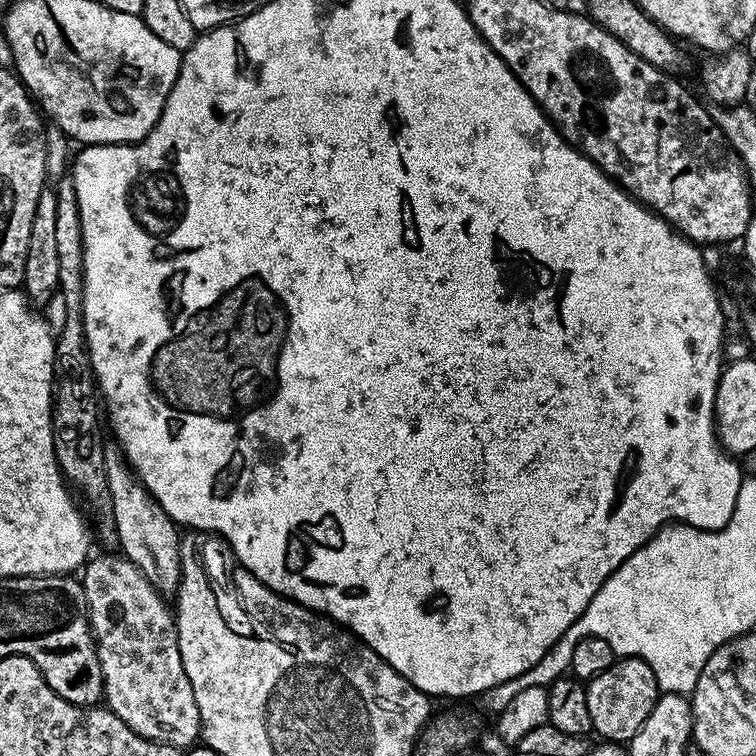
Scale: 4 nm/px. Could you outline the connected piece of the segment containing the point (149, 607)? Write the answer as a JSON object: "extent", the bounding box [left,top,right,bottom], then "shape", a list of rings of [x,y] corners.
{"extent":[82,556,201,750],"shape":[[[96,556],[83,565],[82,583],[88,607],[88,626],[96,639],[98,662],[104,675],[103,703],[109,712],[114,713],[134,734],[147,740],[157,740],[159,744],[169,744],[181,750],[187,750],[201,739],[200,711],[198,702],[194,702],[194,690],[186,670],[182,666],[182,654],[178,650],[176,617],[165,597],[138,570],[127,556]]]}

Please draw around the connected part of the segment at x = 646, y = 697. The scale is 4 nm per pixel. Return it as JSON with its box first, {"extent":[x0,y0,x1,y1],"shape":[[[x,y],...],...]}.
{"extent":[586,656,661,742],"shape":[[[639,656],[618,658],[610,670],[602,670],[602,674],[587,681],[586,707],[590,710],[592,732],[608,742],[631,742],[661,695],[654,670],[645,660]]]}

